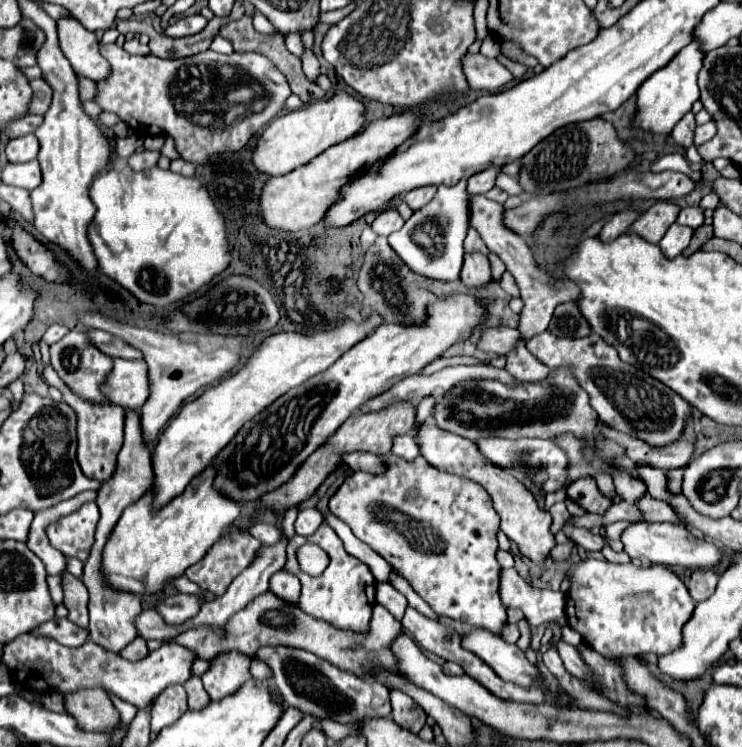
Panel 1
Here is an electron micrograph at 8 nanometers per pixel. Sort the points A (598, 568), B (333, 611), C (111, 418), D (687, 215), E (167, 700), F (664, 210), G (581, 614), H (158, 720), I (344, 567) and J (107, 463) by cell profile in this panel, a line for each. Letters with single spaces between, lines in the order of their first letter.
A G
B I
C J
D
E H
F

